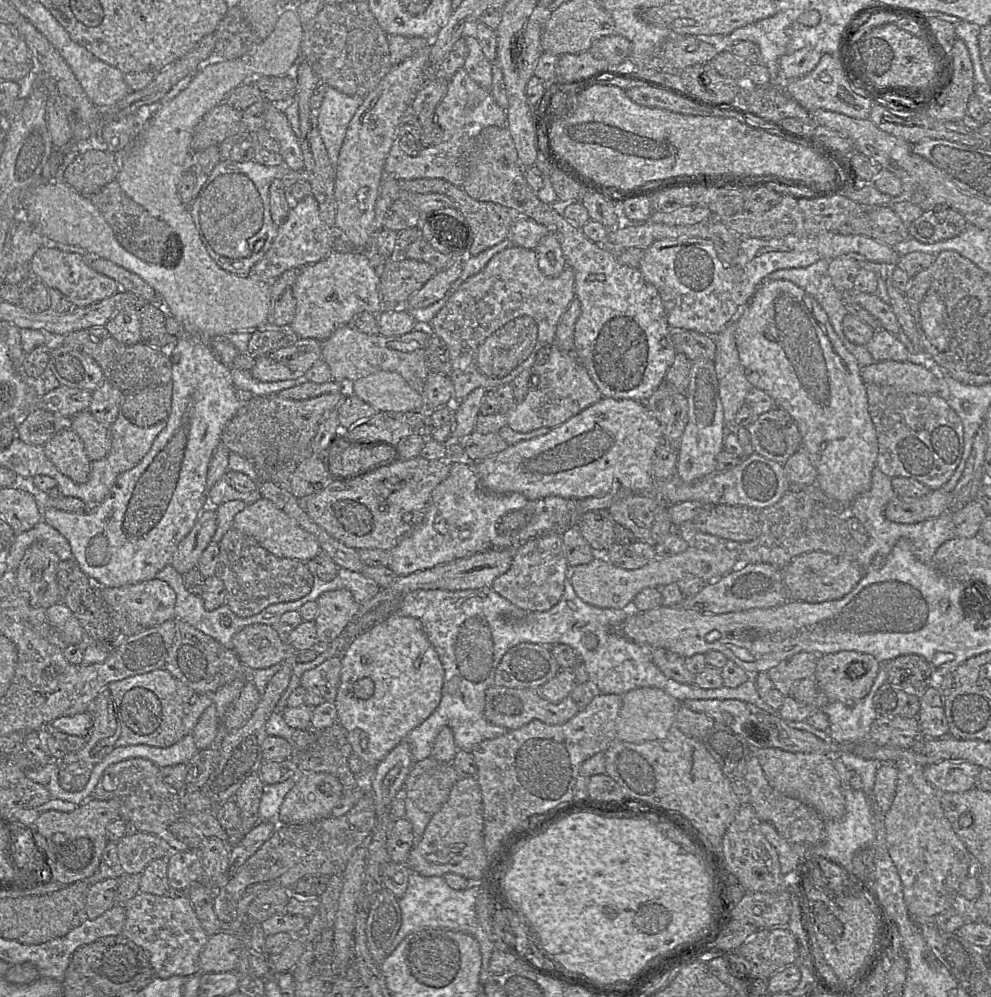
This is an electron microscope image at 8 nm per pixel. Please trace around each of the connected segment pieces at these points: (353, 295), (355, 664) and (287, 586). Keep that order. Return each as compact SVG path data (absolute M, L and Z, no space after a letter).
M355 250L350 253L331 251L320 262L301 268L293 287L293 295L296 300L296 313L289 329L297 338L302 339L315 339L323 342L338 328L349 325L356 314L367 311L378 315L382 311L380 278L364 250Z
M393 615L357 636L341 657L340 684L334 701L338 723L346 730L352 751L369 766L377 764L439 705L444 669L420 620Z
M236 529L226 532L218 546L215 575L224 583L225 604L241 618L254 616L272 604L299 600L313 588L313 576L305 562L277 557Z

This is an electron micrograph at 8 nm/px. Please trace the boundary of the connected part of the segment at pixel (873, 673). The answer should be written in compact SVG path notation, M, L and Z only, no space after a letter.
M854 650L826 653L818 656L814 680L829 701L840 701L849 706L869 693L881 667L882 663L868 653Z

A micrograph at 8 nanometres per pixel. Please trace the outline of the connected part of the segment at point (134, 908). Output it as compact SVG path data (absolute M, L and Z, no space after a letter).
M139 892L124 904L126 921L122 934L149 954L155 976L166 979L171 976L200 974L200 955L208 941L189 898L185 893L168 893L157 896Z

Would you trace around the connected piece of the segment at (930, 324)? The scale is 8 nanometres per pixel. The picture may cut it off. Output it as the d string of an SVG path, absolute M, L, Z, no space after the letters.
M926 295L920 304L921 324L931 343L939 351L947 351L950 332L947 328L947 312L944 302L936 295Z

